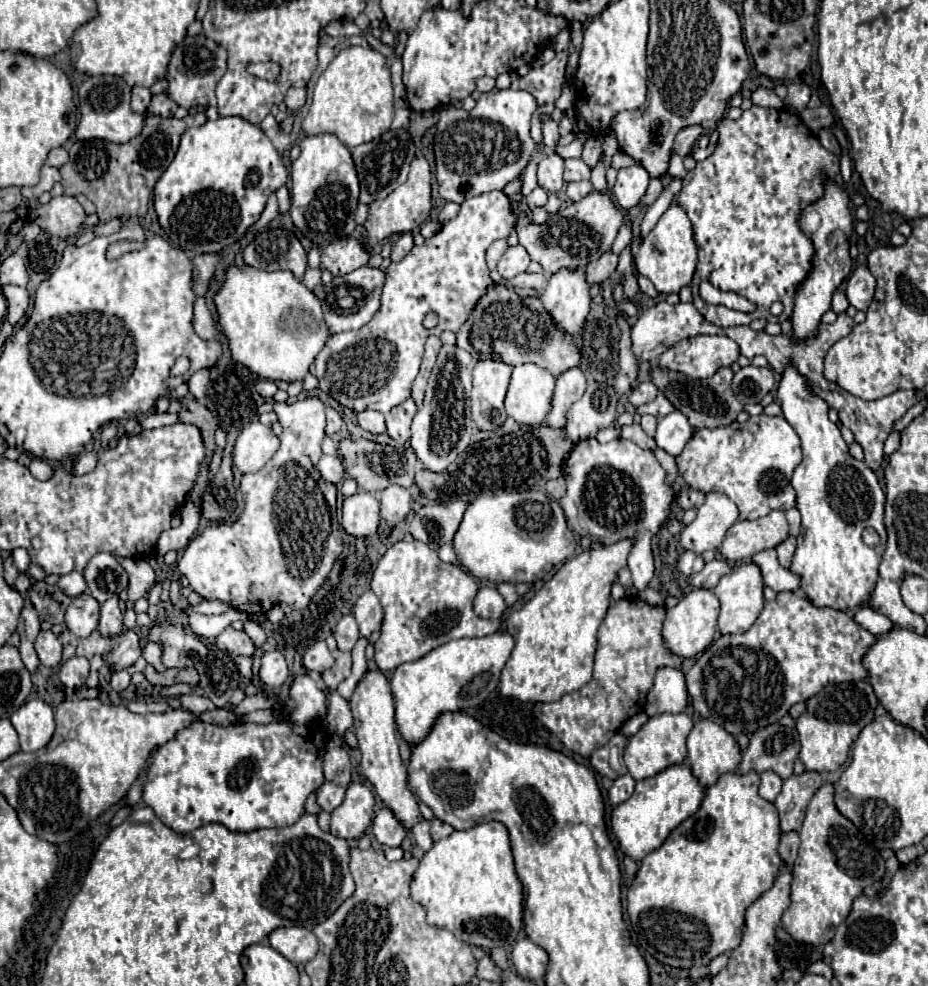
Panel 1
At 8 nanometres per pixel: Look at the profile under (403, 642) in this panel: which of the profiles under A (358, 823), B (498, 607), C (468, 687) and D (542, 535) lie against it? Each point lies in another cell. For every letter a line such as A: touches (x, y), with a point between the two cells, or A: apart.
A: apart
B: touches (476, 613)
C: touches (443, 644)
D: touches (470, 573)

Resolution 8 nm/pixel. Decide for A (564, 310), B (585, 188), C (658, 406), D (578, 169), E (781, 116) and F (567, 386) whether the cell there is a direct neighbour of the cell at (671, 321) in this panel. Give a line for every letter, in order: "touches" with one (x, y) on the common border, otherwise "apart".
A: apart
B: apart
C: apart
D: apart
E: touches (703, 316)
F: apart

